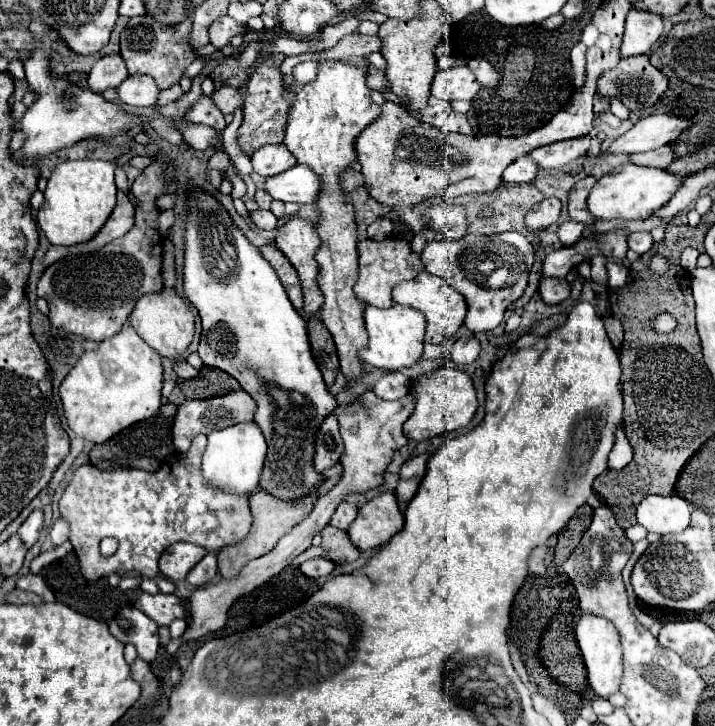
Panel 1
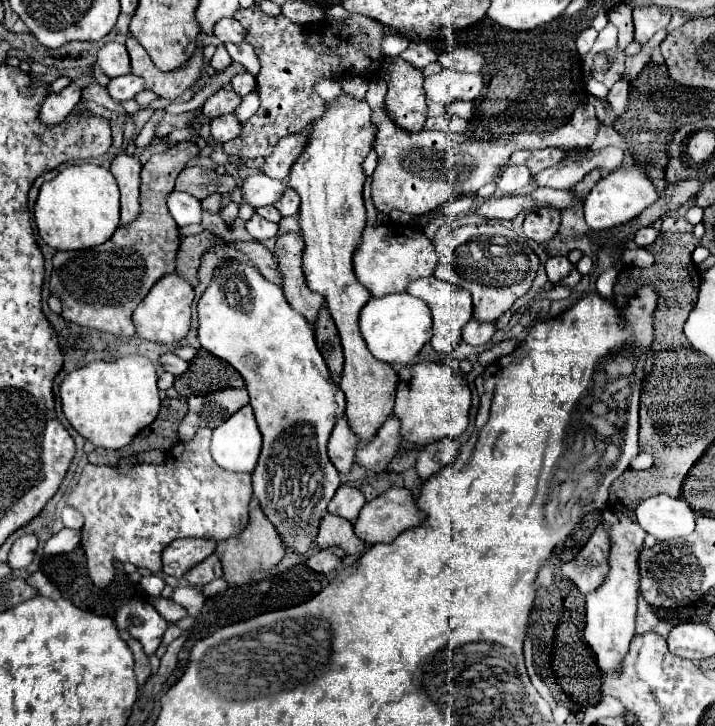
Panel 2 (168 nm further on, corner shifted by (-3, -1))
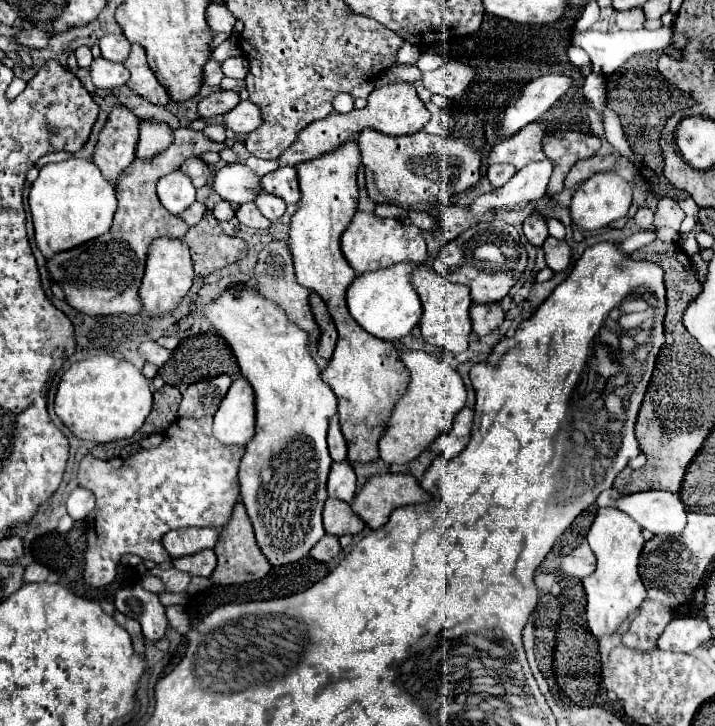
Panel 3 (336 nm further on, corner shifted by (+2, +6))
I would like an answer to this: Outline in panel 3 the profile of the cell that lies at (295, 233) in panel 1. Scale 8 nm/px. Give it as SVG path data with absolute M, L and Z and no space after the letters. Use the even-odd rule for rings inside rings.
M276 240L276 242L270 242L262 252L260 252L260 258L258 258L258 264L254 268L254 276L256 276L256 290L264 294L266 300L278 304L286 316L298 326L302 328L306 334L308 334L308 342L310 344L316 344L318 338L320 338L320 330L318 330L318 324L310 312L310 304L308 304L308 294L310 290L300 286L294 278L294 266L292 266L292 254L290 254L290 248L284 240Z

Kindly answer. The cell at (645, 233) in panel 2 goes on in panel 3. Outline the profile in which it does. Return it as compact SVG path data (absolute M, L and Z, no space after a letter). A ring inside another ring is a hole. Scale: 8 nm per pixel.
M638 208L638 212L634 214L634 220L636 220L636 224L642 228L642 230L646 230L646 228L650 228L652 226L652 210L650 208Z

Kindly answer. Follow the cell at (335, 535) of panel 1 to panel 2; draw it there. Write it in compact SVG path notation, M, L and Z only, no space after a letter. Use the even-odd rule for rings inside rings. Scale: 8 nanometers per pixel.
M327 513L319 525L317 545L325 547L341 547L345 555L361 555L365 551L365 543L353 533L353 525L337 515Z

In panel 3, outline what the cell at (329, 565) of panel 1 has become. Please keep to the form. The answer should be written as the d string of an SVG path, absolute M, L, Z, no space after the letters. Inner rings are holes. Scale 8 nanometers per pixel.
M326 534L326 536L310 550L310 556L316 558L318 562L330 562L330 560L334 560L334 558L338 556L338 552L340 552L340 542L338 542L338 538Z

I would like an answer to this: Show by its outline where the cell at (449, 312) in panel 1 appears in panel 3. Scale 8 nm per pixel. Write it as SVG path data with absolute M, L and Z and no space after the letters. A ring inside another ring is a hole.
M420 266L414 276L412 276L414 288L420 296L422 302L422 320L420 320L420 330L422 330L422 338L436 346L436 348L444 348L450 350L454 354L460 354L464 350L468 350L468 336L472 332L472 320L470 320L470 290L462 284L452 284L446 278L438 276L434 270Z

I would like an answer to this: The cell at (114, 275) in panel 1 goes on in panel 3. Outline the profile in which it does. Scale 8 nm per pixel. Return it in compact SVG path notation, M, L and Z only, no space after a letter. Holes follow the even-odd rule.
M192 128L174 130L174 142L168 150L158 154L154 160L134 160L122 178L118 178L116 198L118 210L114 214L114 224L110 232L98 236L78 248L56 254L48 260L48 270L52 278L62 286L66 300L78 312L100 316L100 314L138 314L142 302L138 298L140 282L144 276L148 246L154 238L182 238L188 232L188 226L174 214L170 214L156 196L158 178L178 170L186 158L200 156L204 152L222 152L226 148L224 142L214 142L204 132L196 132Z

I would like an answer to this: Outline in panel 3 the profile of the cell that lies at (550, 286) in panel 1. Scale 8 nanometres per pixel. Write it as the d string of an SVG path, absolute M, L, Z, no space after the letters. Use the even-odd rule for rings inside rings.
M548 236L546 242L542 244L542 248L546 252L546 264L554 272L562 272L570 264L570 246L564 240L556 240L556 238Z

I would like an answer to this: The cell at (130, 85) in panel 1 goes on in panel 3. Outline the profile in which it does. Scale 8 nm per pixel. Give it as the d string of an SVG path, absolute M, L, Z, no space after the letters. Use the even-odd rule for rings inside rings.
M100 56L94 58L90 64L90 78L96 88L116 88L116 86L124 86L130 74L122 64L110 62Z

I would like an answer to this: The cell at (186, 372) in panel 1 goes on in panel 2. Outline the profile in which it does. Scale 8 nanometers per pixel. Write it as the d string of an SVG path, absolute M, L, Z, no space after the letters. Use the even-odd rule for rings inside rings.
M165 353L165 355L161 355L161 359L159 359L159 363L165 367L165 371L169 371L171 375L183 375L185 371L187 371L187 361L183 361L183 359L179 359L177 355L173 355L173 353Z

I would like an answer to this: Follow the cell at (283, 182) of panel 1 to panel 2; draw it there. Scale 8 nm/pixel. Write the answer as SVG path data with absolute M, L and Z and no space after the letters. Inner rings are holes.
M259 173L259 175L253 175L253 177L245 179L243 185L241 185L241 191L243 191L243 199L257 209L257 207L277 203L279 197L283 197L287 187L289 187L287 179L275 181L273 177L267 177L265 173Z

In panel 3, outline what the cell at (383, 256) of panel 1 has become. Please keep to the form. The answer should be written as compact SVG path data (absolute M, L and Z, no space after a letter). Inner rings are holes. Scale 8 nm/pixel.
M356 210L350 226L344 230L340 238L342 252L350 266L356 270L356 274L368 272L368 270L380 270L388 268L394 262L414 262L414 264L424 264L428 254L426 254L426 242L420 234L420 230L404 220L392 220L392 218L378 218L376 214L370 212L360 212Z

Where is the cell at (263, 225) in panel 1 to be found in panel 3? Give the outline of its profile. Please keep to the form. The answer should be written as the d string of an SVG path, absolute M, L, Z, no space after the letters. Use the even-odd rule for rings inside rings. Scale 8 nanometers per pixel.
M254 202L242 204L242 206L238 208L238 212L236 212L236 218L238 218L240 224L244 224L244 226L248 226L248 228L264 230L264 228L270 226L270 220L260 214L260 210L254 206Z

